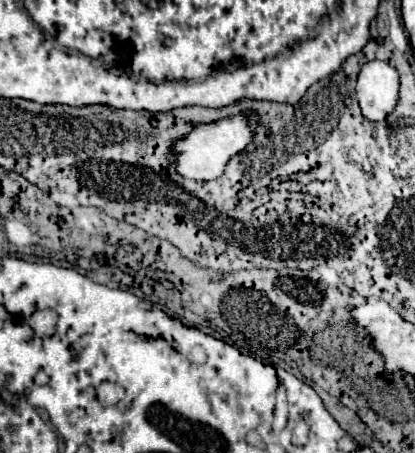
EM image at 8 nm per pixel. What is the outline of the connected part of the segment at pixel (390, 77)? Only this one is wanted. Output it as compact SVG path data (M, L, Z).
M368 61L358 74L356 97L366 119L384 119L398 101L398 71L384 61Z

